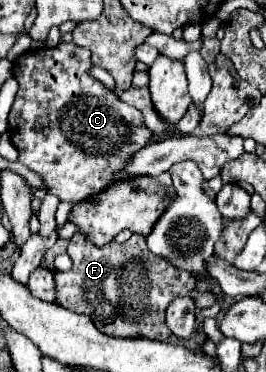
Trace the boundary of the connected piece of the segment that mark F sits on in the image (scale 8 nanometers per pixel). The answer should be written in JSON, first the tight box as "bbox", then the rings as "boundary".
{"bbox":[55,235,215,341],"boundary":[[[73,235],[67,253],[73,259],[73,269],[55,273],[57,303],[89,315],[95,327],[105,335],[123,339],[137,339],[143,335],[147,339],[167,341],[171,331],[165,325],[165,309],[175,297],[193,295],[203,297],[205,305],[215,303],[211,293],[195,293],[195,277],[171,267],[165,259],[151,255],[143,235],[131,235],[125,243],[111,241],[103,247],[93,245],[83,235]]]}

